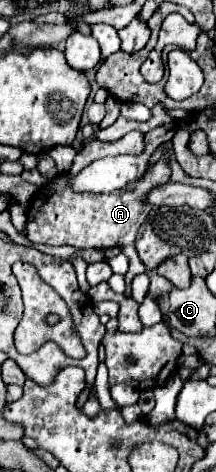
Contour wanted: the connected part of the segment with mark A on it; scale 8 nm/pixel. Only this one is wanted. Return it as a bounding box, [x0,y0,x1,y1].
[27,158,171,248]

